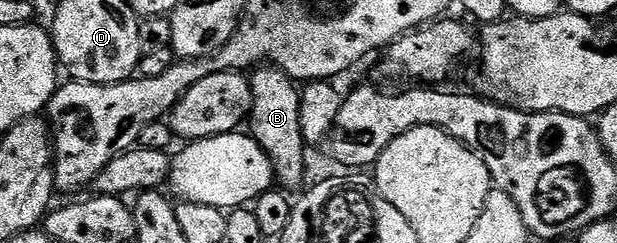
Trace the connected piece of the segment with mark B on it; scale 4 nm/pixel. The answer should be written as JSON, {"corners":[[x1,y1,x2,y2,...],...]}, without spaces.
{"corners":[[269,63,255,68,249,74,254,89,254,102,248,114,249,136,268,155,274,165,274,180,283,190,291,191,306,177,306,153,308,146,302,138,300,127,300,89,283,69]]}

